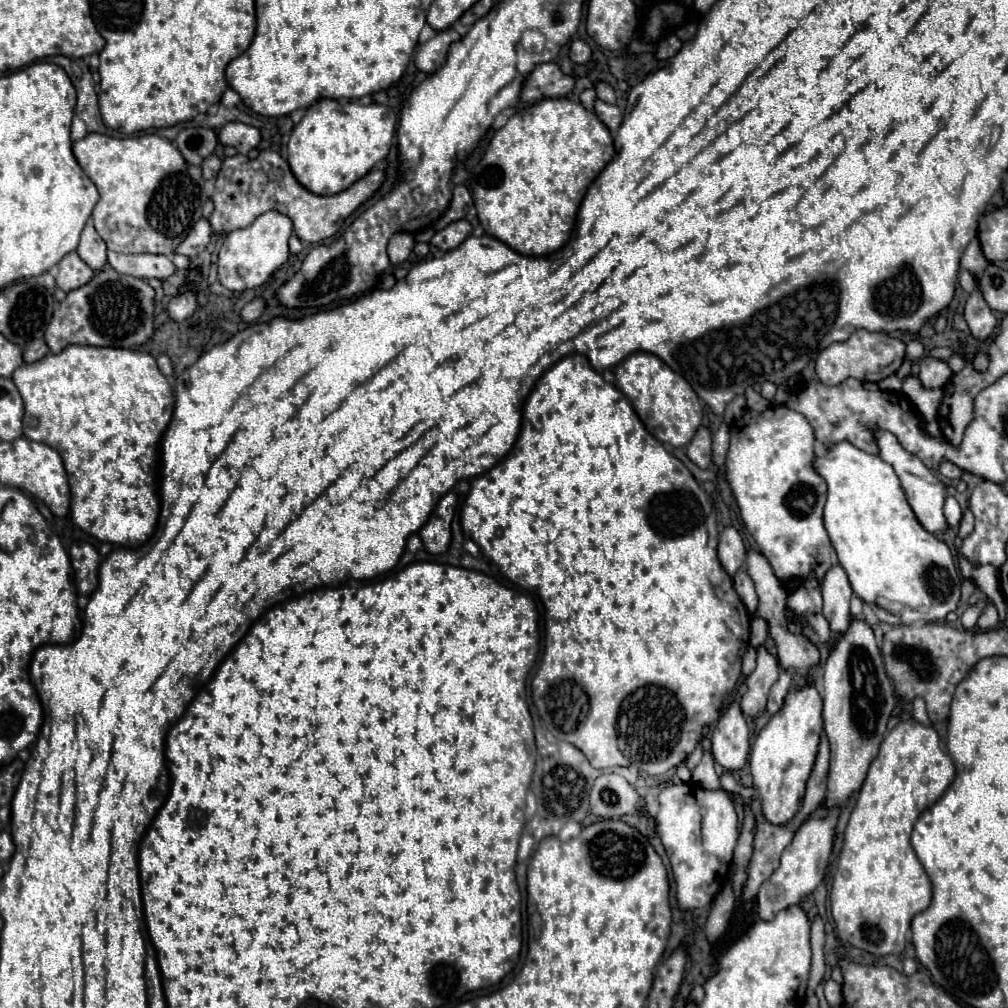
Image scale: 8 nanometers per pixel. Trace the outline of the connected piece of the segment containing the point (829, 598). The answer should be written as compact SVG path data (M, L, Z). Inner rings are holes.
M833 564L821 580L823 592L823 616L829 620L831 632L845 632L849 626L849 600L851 584L841 564Z

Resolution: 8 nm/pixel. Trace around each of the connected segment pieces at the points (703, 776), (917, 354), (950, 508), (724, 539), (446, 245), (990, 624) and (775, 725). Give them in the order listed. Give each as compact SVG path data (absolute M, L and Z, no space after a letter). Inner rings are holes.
M701 760L699 766L693 770L693 782L701 788L719 788L719 776L713 768L713 760Z
M911 340L911 342L907 344L907 354L905 354L905 358L907 358L907 360L915 362L915 360L919 360L923 354L925 354L925 348L923 348L923 344L921 344L921 342Z
M947 496L945 498L945 506L943 506L943 512L945 512L945 518L947 518L947 524L949 526L959 526L959 520L961 520L961 508L957 504L957 500L953 496Z
M725 526L719 534L719 562L729 572L729 576L733 576L743 566L745 554L747 548L741 534L733 526Z
M457 220L449 226L445 226L443 230L435 232L435 236L431 238L431 244L435 244L441 250L453 250L457 248L467 236L471 234L471 224L467 220Z
M989 604L987 606L987 610L979 616L979 622L977 622L977 626L981 628L981 630L991 630L991 628L995 628L999 624L999 618L997 618L997 610L995 610L995 606L993 604Z
M815 686L791 690L785 700L785 706L759 732L751 748L749 766L753 776L753 788L757 788L759 792L761 812L765 820L769 820L769 824L787 824L801 810L805 784L809 780L809 772L817 756L819 734L823 730L821 708L823 702Z

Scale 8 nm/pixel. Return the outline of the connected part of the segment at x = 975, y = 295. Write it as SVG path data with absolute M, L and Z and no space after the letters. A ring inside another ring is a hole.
M976 278L976 282L976 287L965 304L965 320L967 320L971 334L977 340L987 340L997 324L997 318L979 292L978 278Z

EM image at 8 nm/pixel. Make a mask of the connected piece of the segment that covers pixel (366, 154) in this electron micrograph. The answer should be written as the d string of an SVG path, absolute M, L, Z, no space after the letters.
M325 98L311 104L301 122L293 128L291 140L287 144L287 162L299 184L309 192L333 196L349 188L389 154L395 126L397 116L389 106L361 106L349 100Z

